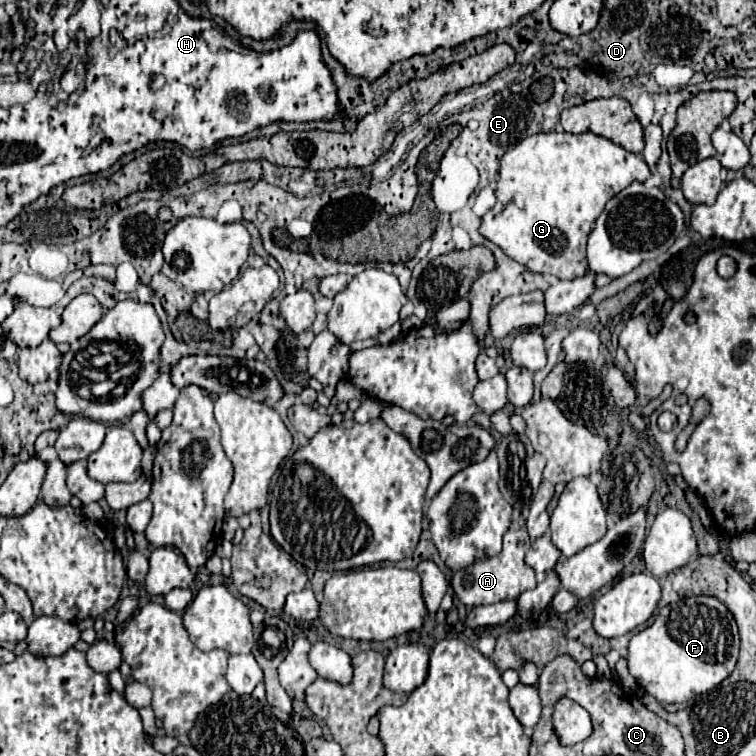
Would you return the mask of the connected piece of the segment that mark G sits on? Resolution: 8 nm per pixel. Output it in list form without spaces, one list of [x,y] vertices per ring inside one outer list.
[[[550,131],[526,137],[514,149],[506,151],[500,159],[496,201],[502,205],[492,217],[486,213],[480,223],[480,235],[496,243],[510,259],[522,263],[534,273],[548,273],[558,279],[574,279],[586,273],[586,239],[592,231],[592,223],[604,211],[604,205],[626,189],[632,181],[644,183],[650,177],[650,169],[642,155],[624,151],[620,145],[596,133],[572,135],[566,131]]]

